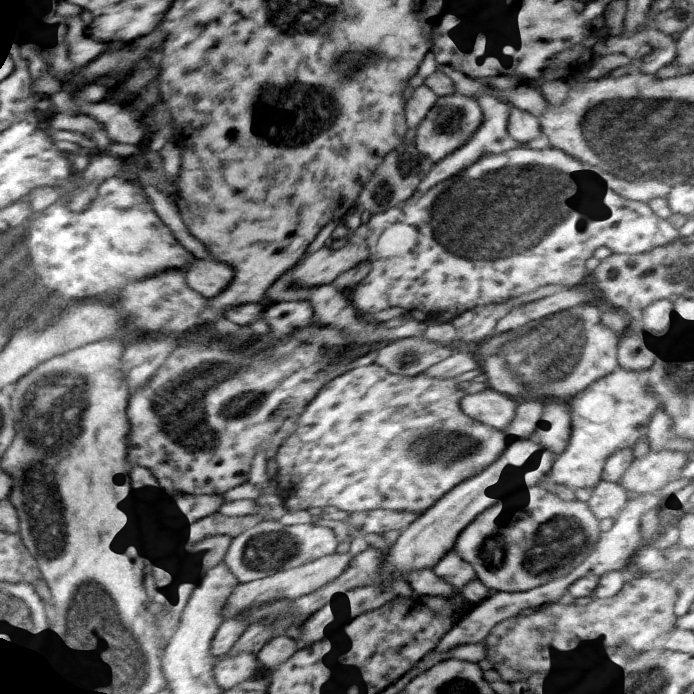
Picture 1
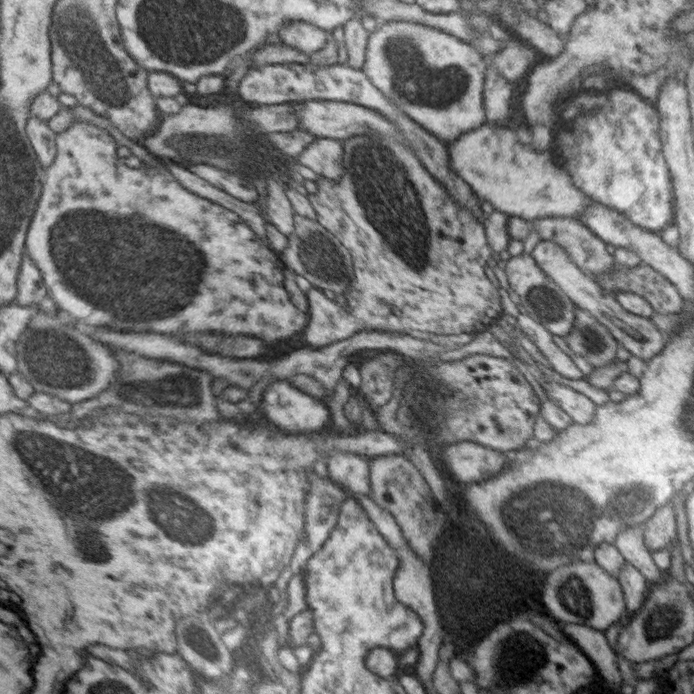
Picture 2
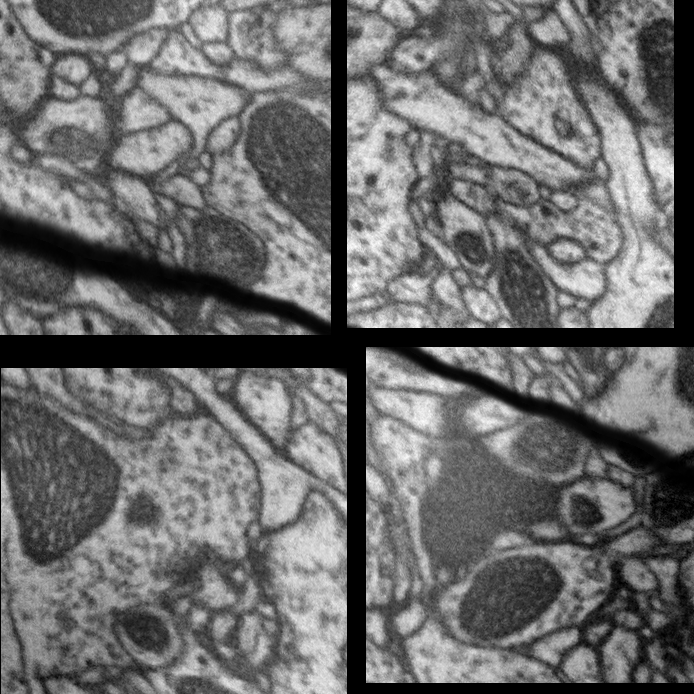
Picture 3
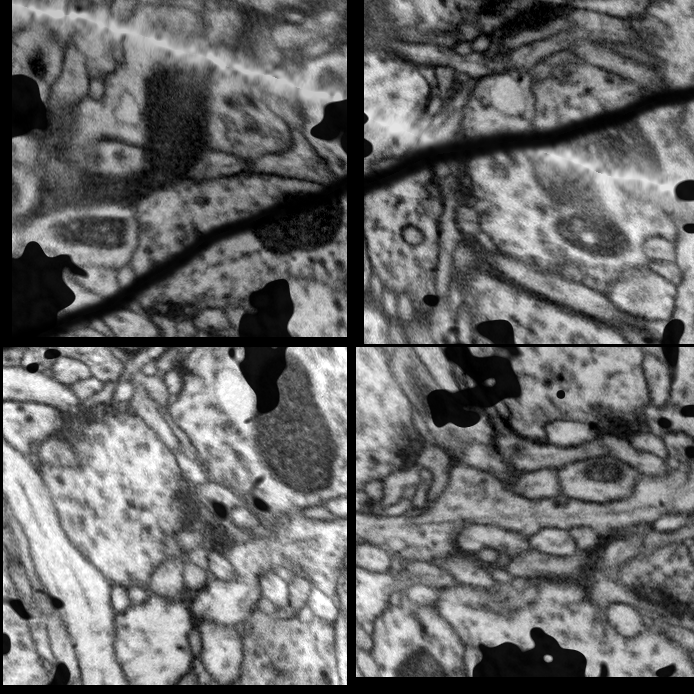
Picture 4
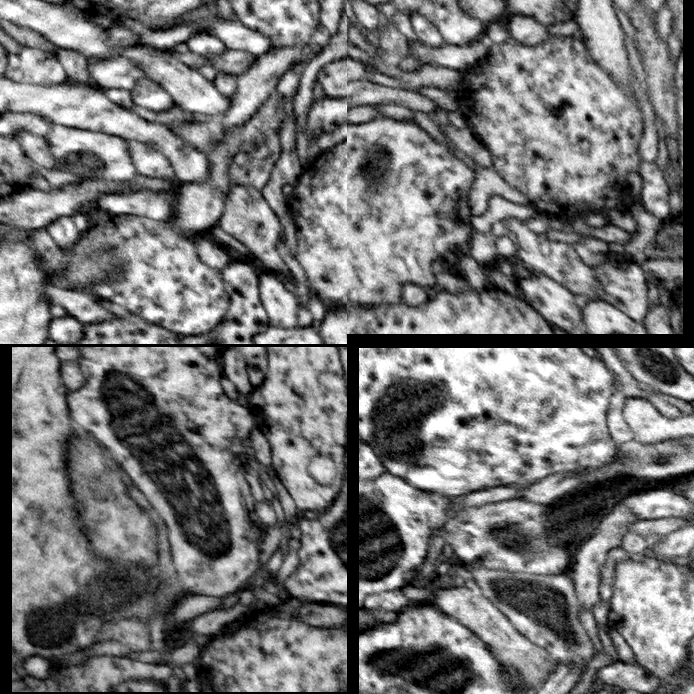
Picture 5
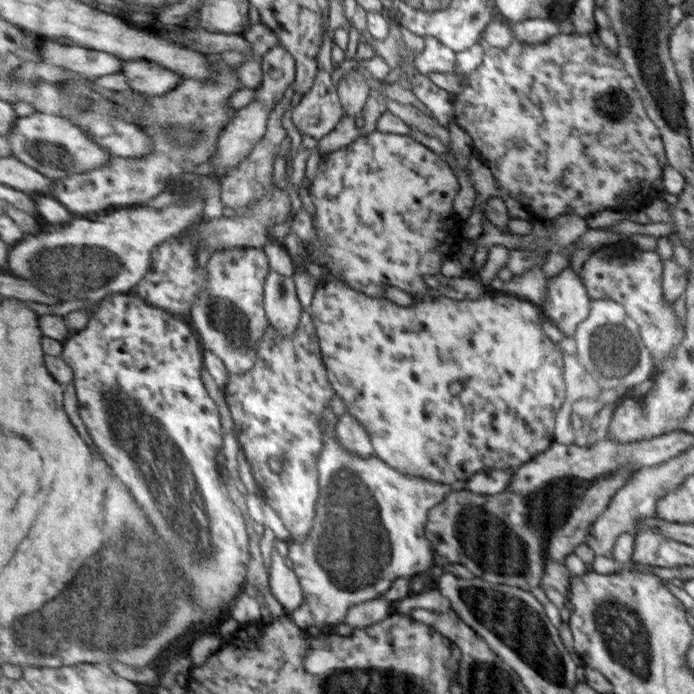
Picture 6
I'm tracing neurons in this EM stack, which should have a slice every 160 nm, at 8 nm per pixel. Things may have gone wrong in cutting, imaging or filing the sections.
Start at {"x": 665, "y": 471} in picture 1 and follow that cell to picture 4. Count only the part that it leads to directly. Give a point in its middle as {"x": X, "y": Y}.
{"x": 368, "y": 556}

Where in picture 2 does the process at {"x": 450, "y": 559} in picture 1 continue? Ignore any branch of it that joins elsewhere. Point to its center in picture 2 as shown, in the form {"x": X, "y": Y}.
{"x": 498, "y": 94}

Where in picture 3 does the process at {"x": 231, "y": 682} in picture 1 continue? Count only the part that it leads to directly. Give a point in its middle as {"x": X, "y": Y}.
{"x": 591, "y": 225}

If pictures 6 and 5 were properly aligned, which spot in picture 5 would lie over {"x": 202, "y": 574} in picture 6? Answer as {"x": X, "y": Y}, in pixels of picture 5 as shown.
{"x": 212, "y": 551}

